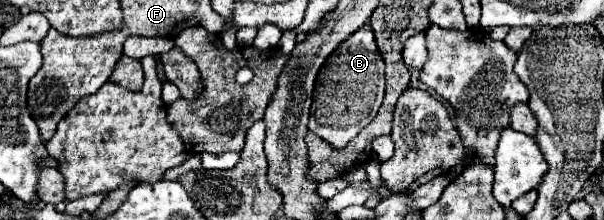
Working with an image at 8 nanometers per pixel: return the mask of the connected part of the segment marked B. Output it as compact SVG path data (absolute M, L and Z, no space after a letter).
M366 23L342 45L338 45L338 49L332 53L332 57L326 59L324 67L320 69L316 77L308 129L326 143L330 143L334 149L344 149L346 143L376 117L382 105L384 67L384 59L374 41L374 31Z

